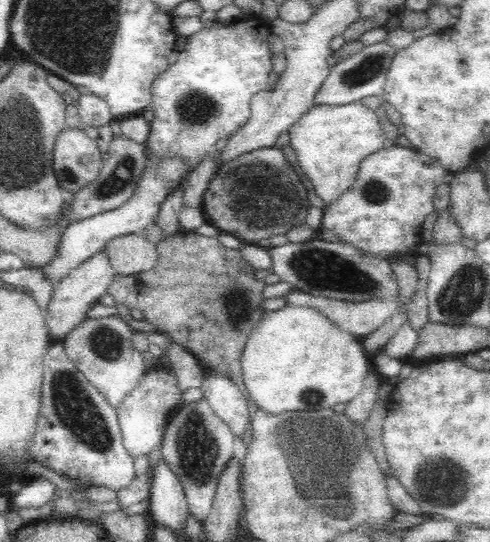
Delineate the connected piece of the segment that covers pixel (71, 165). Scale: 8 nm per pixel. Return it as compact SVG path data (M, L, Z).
M66 127L56 137L53 148L53 169L58 184L68 193L92 182L103 162L96 139L86 135L84 128Z

